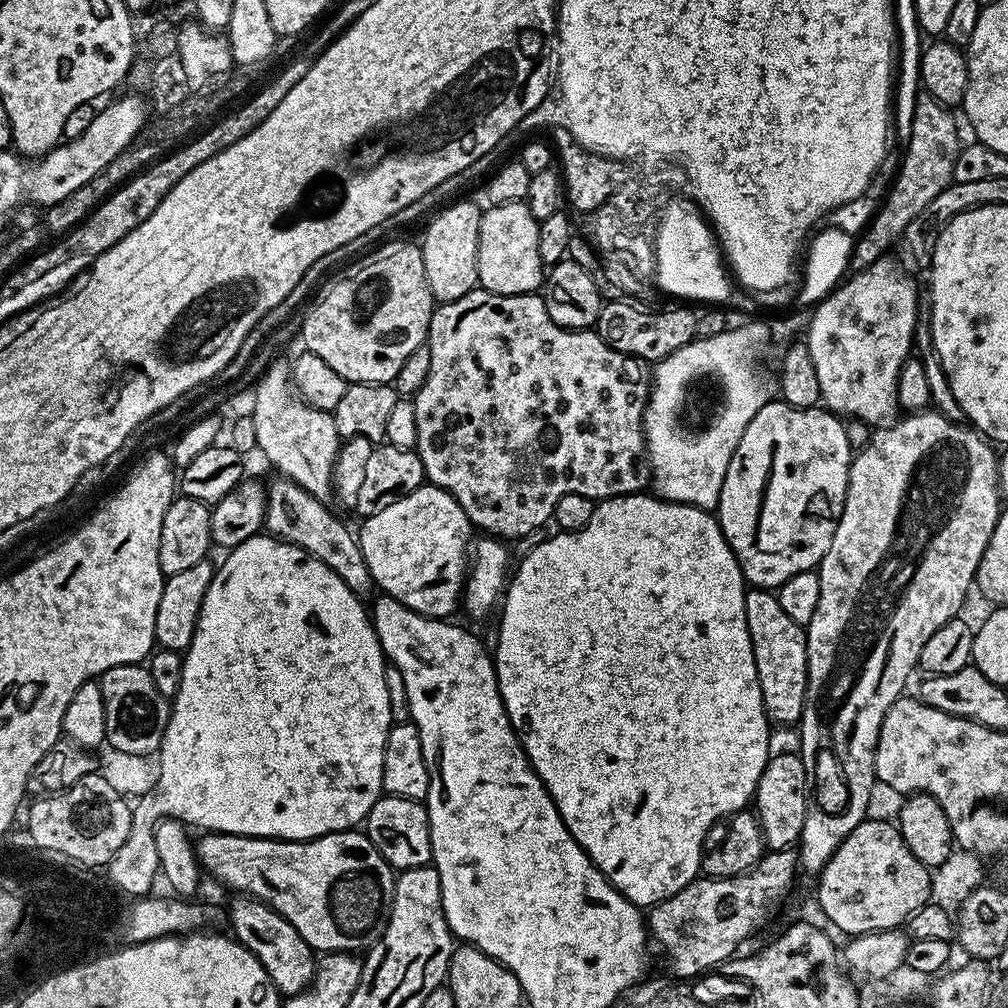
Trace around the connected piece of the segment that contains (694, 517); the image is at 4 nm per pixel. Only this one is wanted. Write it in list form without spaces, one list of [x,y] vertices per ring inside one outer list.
[[[652,494],[601,500],[586,527],[577,532],[557,531],[555,535],[525,554],[506,585],[496,652],[494,648],[496,681],[512,730],[520,737],[528,761],[556,803],[562,822],[602,875],[631,904],[647,910],[697,879],[708,831],[720,819],[723,821],[749,807],[770,757],[770,721],[764,713],[752,639],[746,626],[746,581],[732,547],[722,534],[720,521],[711,511],[695,508],[693,504],[674,504]]]

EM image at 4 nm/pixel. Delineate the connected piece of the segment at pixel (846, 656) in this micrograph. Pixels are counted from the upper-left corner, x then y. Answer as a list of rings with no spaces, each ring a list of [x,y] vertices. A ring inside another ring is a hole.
[[[925,410],[923,412],[913,412],[904,414],[895,422],[889,423],[887,426],[880,426],[871,433],[869,444],[860,451],[857,451],[852,458],[852,465],[848,467],[848,489],[846,490],[846,498],[844,499],[844,509],[840,515],[838,526],[834,530],[834,538],[830,542],[830,550],[826,550],[826,554],[821,558],[818,565],[820,574],[820,593],[818,594],[818,606],[814,610],[814,618],[810,618],[810,622],[806,626],[808,633],[808,689],[806,690],[806,702],[804,703],[804,713],[800,716],[798,731],[800,731],[800,747],[798,753],[802,762],[805,764],[805,774],[808,776],[808,787],[810,789],[810,803],[806,810],[806,822],[802,826],[802,834],[798,841],[798,864],[801,869],[804,868],[812,874],[818,874],[826,866],[826,862],[830,862],[830,858],[834,854],[834,850],[838,850],[838,846],[842,846],[842,842],[850,834],[850,830],[854,830],[854,826],[858,826],[869,815],[868,803],[872,800],[872,791],[878,788],[876,778],[876,744],[880,741],[880,731],[882,730],[882,722],[886,718],[886,714],[890,710],[890,706],[894,706],[894,702],[899,696],[905,695],[906,688],[904,683],[912,676],[912,671],[917,671],[920,655],[922,654],[922,646],[926,646],[926,641],[934,634],[934,630],[942,630],[942,626],[946,626],[946,622],[957,619],[961,615],[960,607],[964,604],[964,599],[971,593],[974,588],[976,579],[976,571],[980,565],[982,554],[986,550],[986,546],[992,537],[992,531],[996,525],[996,520],[1000,517],[1000,509],[1002,507],[1002,497],[1000,494],[1000,483],[998,482],[998,452],[995,447],[975,428],[964,422],[957,422],[946,418],[938,410]]]

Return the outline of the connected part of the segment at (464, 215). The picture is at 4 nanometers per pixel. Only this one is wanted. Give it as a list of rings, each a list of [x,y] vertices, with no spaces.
[[[471,199],[451,204],[441,207],[432,216],[437,215],[429,222],[420,244],[433,301],[440,304],[449,304],[462,298],[478,284],[478,238],[482,209]]]

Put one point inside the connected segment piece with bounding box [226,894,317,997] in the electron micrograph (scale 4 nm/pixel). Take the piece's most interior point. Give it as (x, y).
(289, 961)

